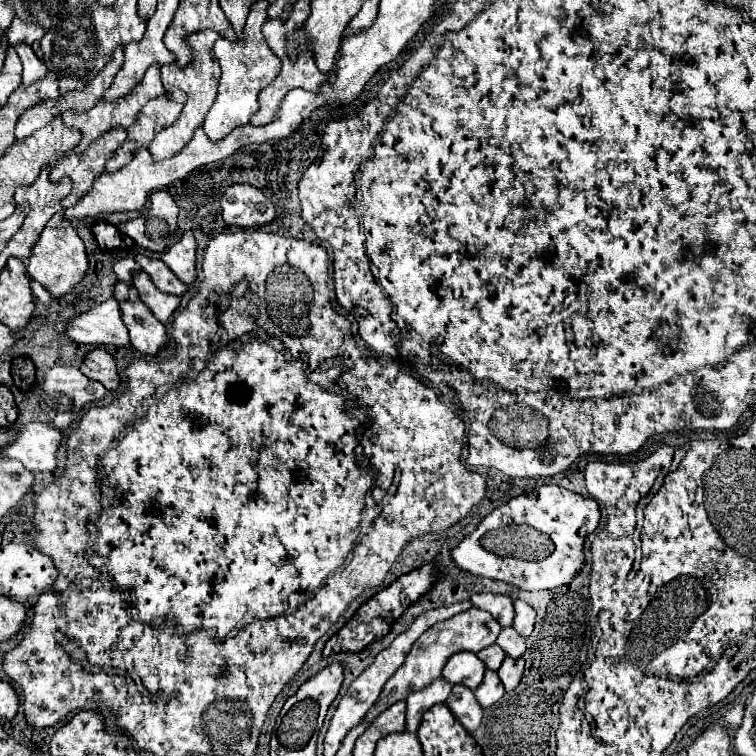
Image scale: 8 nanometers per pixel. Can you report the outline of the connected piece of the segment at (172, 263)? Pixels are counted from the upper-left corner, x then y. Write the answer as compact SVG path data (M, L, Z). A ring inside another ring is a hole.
M184 231L180 241L162 253L164 263L174 271L174 275L186 285L196 279L196 241L192 231Z

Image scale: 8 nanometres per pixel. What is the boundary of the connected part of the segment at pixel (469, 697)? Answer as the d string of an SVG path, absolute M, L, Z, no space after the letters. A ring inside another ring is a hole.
M454 685L452 687L452 693L450 693L446 705L450 707L450 711L454 713L454 717L460 721L460 725L468 733L474 733L480 727L482 707L476 701L474 693L470 689L466 689L464 685Z

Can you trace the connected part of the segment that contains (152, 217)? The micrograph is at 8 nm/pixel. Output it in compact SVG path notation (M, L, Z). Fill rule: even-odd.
M156 191L150 195L150 205L140 217L120 223L118 229L128 235L138 247L162 253L172 243L172 233L176 231L178 207L170 193Z

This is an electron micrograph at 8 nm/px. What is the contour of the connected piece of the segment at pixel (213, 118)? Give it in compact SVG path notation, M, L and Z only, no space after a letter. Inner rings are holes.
M256 1L254 9L248 13L248 21L244 25L244 37L238 41L228 41L228 39L218 39L214 43L214 57L220 63L222 77L218 85L218 95L210 111L206 113L204 121L204 131L212 141L218 141L226 137L234 127L244 125L250 121L250 117L258 111L258 93L272 83L272 79L280 73L280 59L270 51L266 45L260 27L268 19L266 13L268 5L266 1Z

